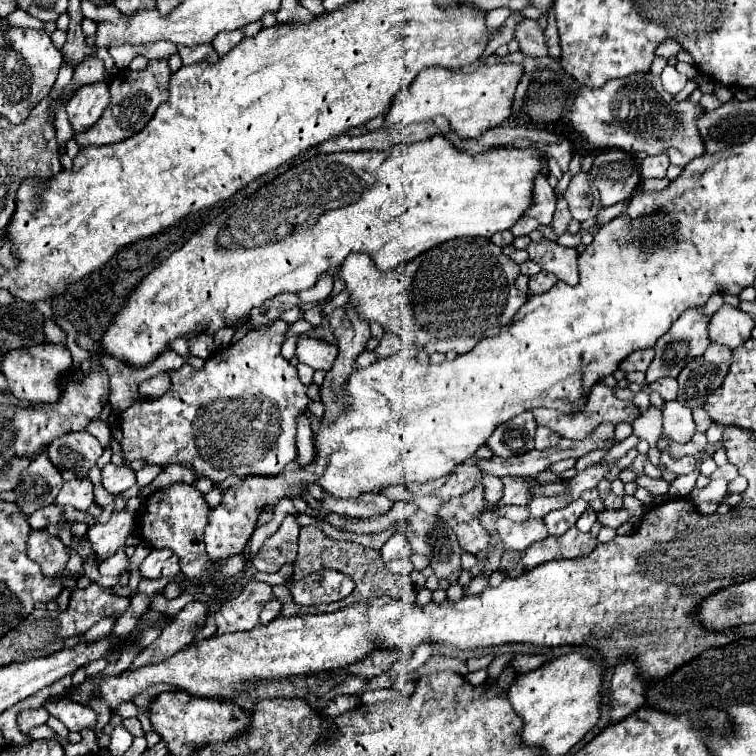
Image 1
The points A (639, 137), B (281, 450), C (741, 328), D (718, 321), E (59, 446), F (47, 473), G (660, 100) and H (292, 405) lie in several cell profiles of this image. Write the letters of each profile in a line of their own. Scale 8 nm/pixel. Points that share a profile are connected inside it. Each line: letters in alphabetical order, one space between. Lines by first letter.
A G
B H
C D
E
F

